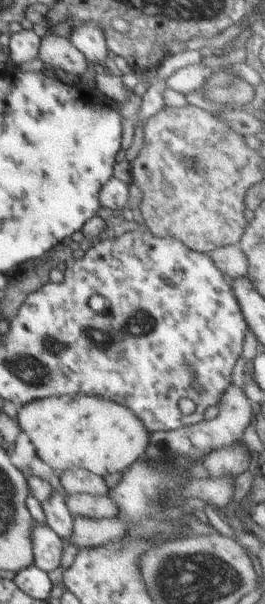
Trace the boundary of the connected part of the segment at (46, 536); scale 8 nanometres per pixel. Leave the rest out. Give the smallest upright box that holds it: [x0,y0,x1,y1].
[32,522,64,572]

